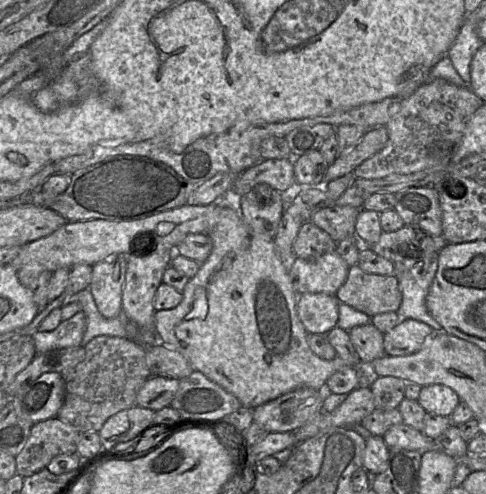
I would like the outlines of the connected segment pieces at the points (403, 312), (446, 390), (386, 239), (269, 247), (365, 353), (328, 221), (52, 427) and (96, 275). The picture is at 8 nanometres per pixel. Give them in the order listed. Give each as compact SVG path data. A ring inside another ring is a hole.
M434 255L423 276L398 280L402 296L398 313L402 318L412 318L428 324L434 330L441 330L442 326L431 316L426 307L426 296L437 268L438 255Z
M429 384L421 386L417 401L426 412L450 417L460 403L460 398L446 385Z
M404 225L393 232L383 231L371 249L393 263L405 257L417 258L421 256L421 238L426 235L418 228Z
M223 201L222 204L223 204L223 207L218 214L218 221L217 221L216 225L212 228L212 230L209 233L206 233L211 238L212 244L213 244L212 251L211 251L209 257L207 258L207 260L205 262L203 262L200 265L200 268L199 268L197 274L195 276L193 276L192 278L189 278L186 286L182 290L183 298L181 300L181 302L175 308L159 310L159 311L155 312L154 330L157 334L159 342L168 346L169 348L173 348L173 349L177 350L178 352L180 352L188 360L188 362L190 363L190 365L193 367L194 370L202 372L208 379L217 383L223 389L225 389L227 392L234 395L240 401L241 405L245 408L254 409L259 405L262 405L262 404L267 403L271 400L274 400L274 399L278 398L279 396L286 394L288 392L291 392L293 390L296 390L297 388L300 388L300 387L310 387L310 388L313 388L316 390L325 390L326 389L326 381L332 374L334 374L336 371L338 371L344 367L357 367L357 366L346 366L345 361L342 358L340 358L338 355L333 360L325 360L325 359L322 359L321 357L316 356L312 352L312 350L310 349L310 347L308 345L307 338L306 338L307 331L306 331L304 325L302 324L302 322L299 319L298 314L297 314L296 303L297 303L298 294L293 289L292 284L290 282L290 278L289 278L289 274L288 274L288 262L279 255L279 253L275 247L273 239L271 239L270 237L267 237L267 236L263 236L262 234L255 233L244 223L243 219L240 216L238 209L237 209L237 203L229 202L229 201Z
M372 323L353 327L349 335L360 365L368 367L372 361L385 355L383 333Z
M324 205L310 217L310 221L327 232L336 242L355 235L355 224L360 209L353 206Z
M58 417L35 423L25 446L15 457L17 474L23 478L32 476L47 468L54 457L77 453L79 434L75 426Z
M111 255L92 266L89 285L99 312L106 318L118 317L126 278L127 255Z

